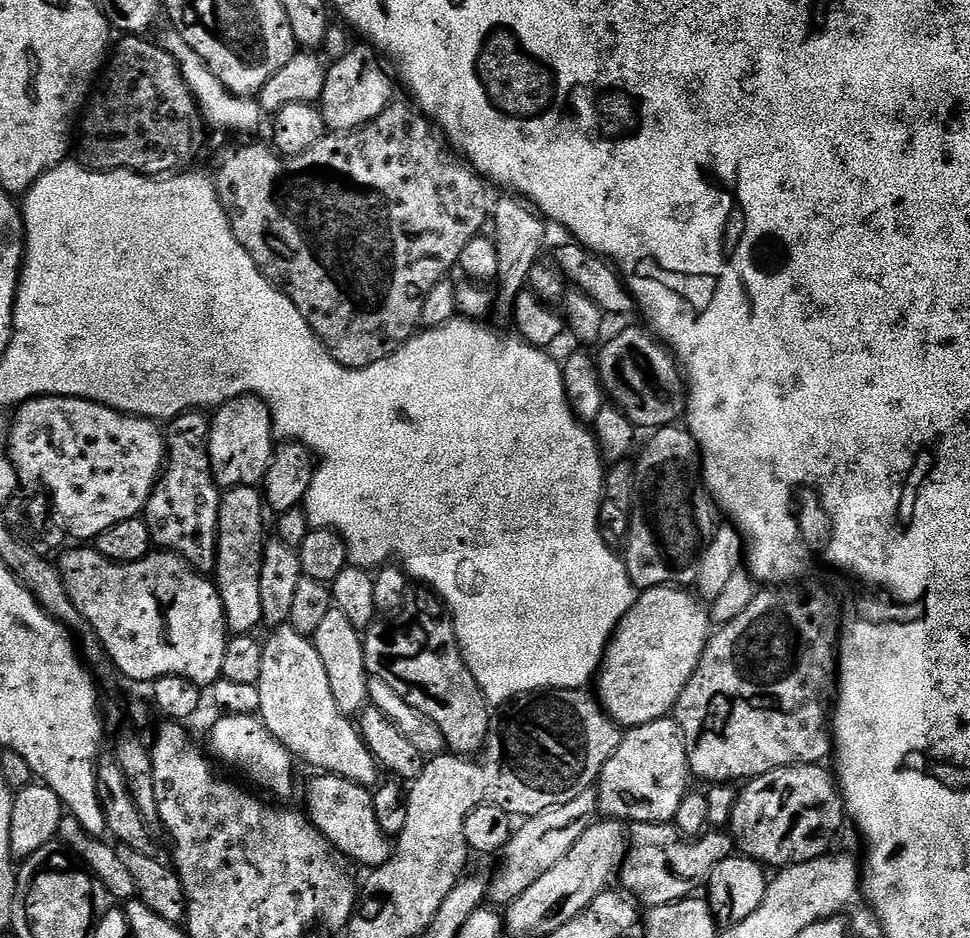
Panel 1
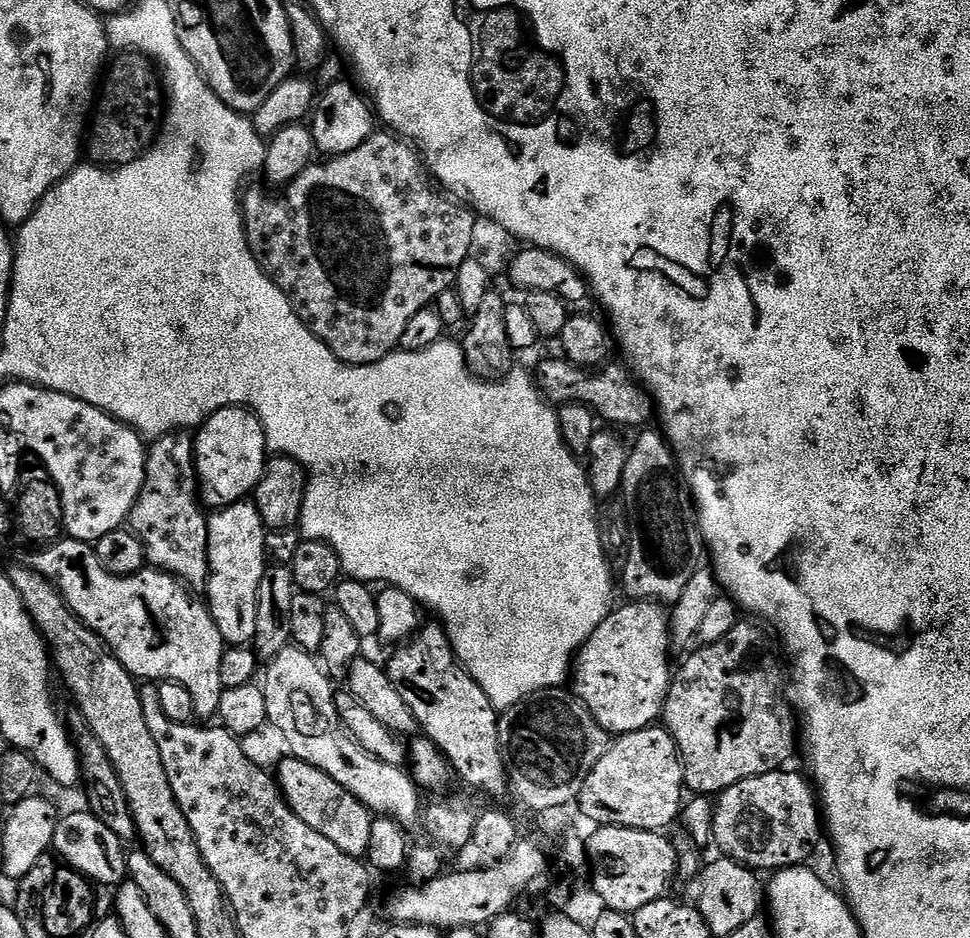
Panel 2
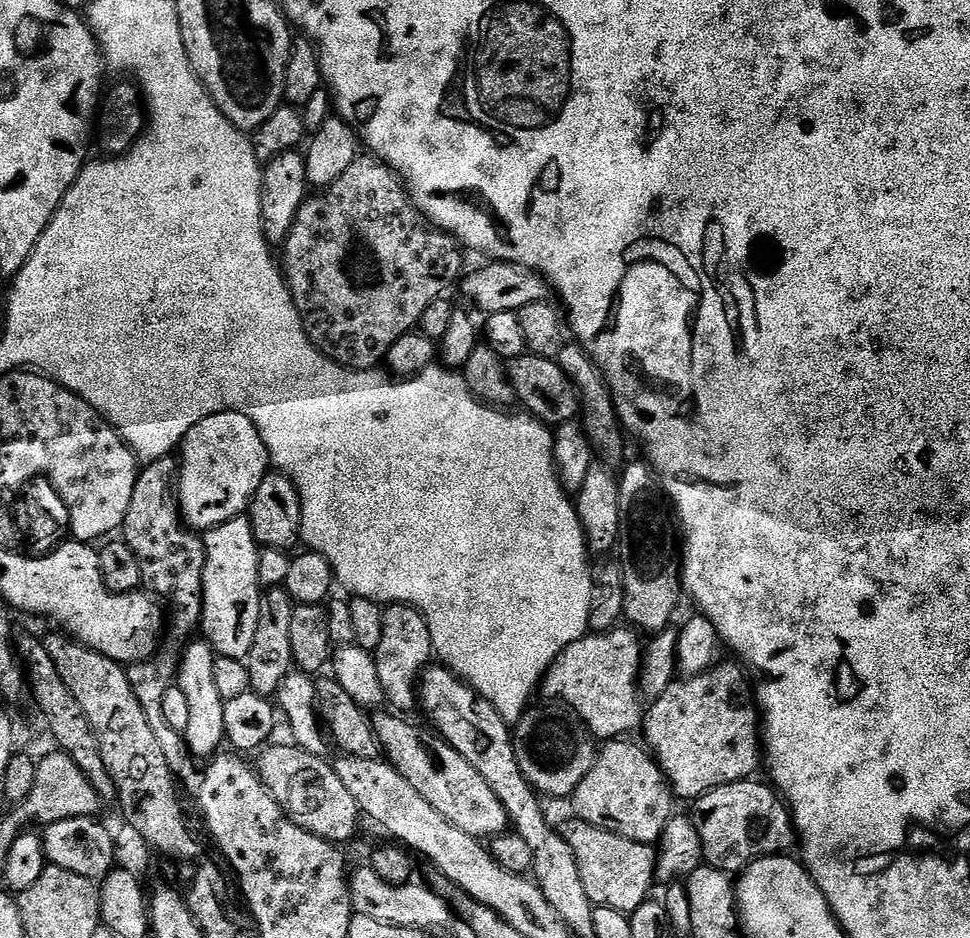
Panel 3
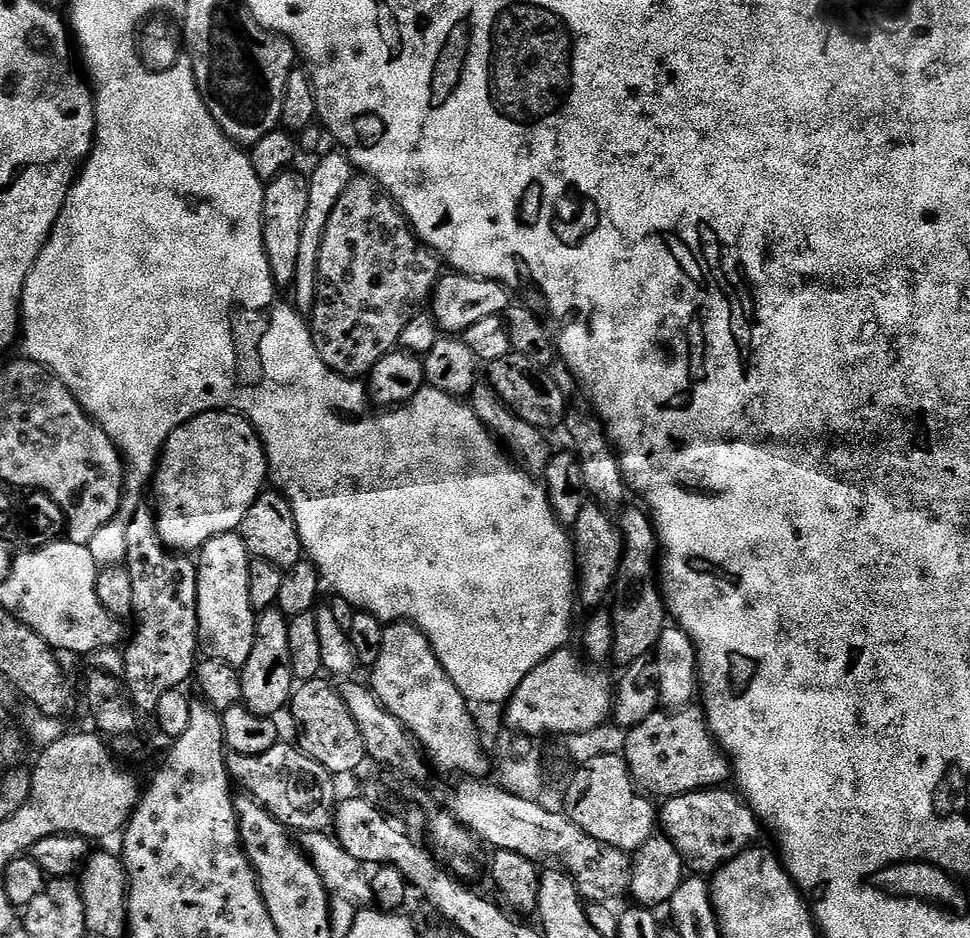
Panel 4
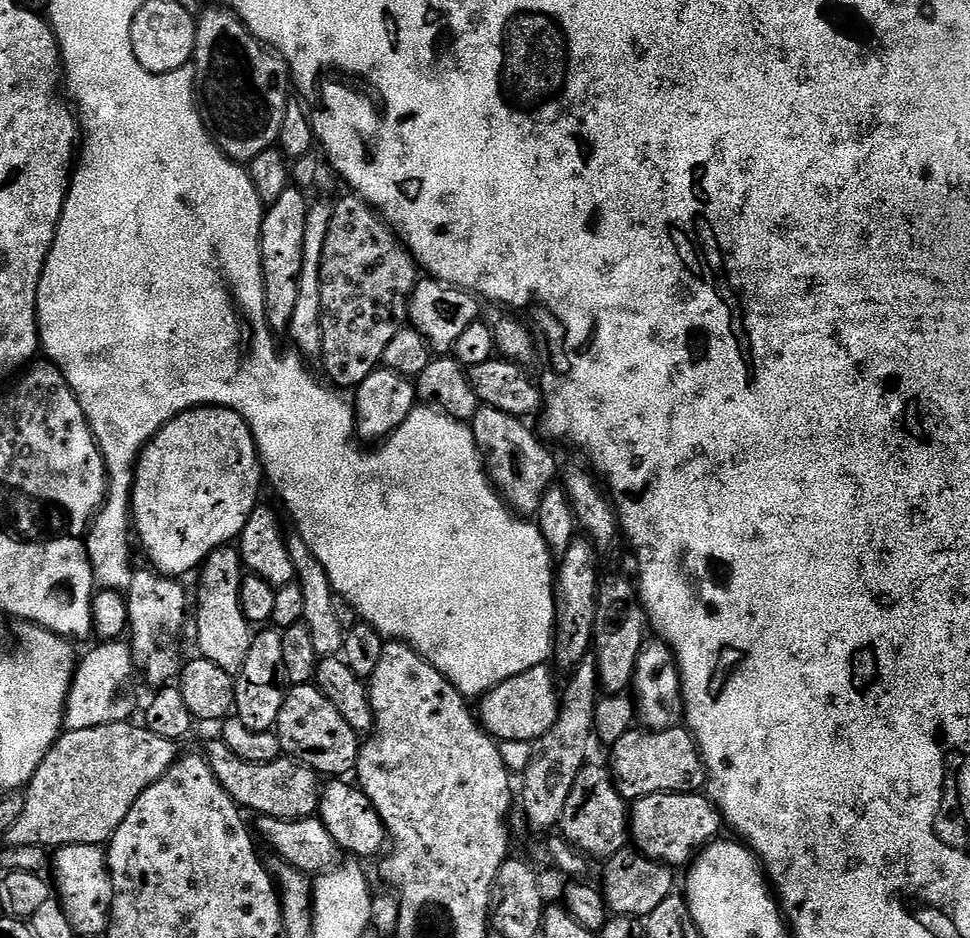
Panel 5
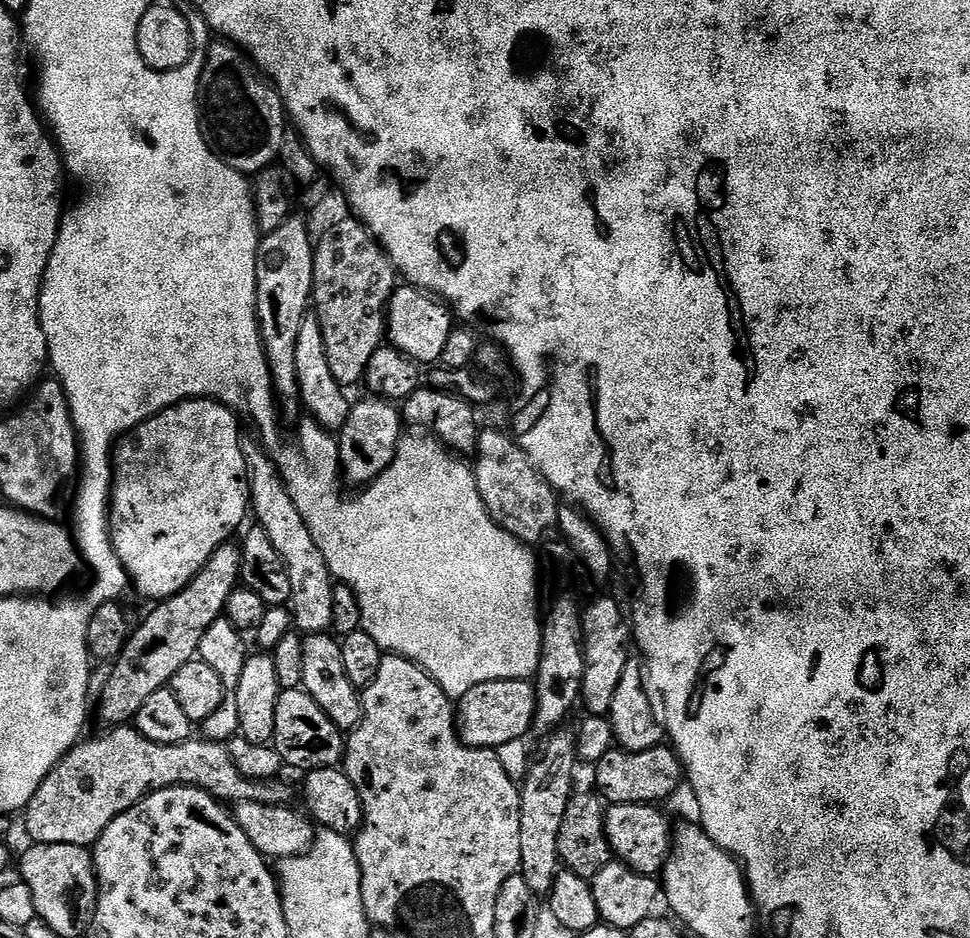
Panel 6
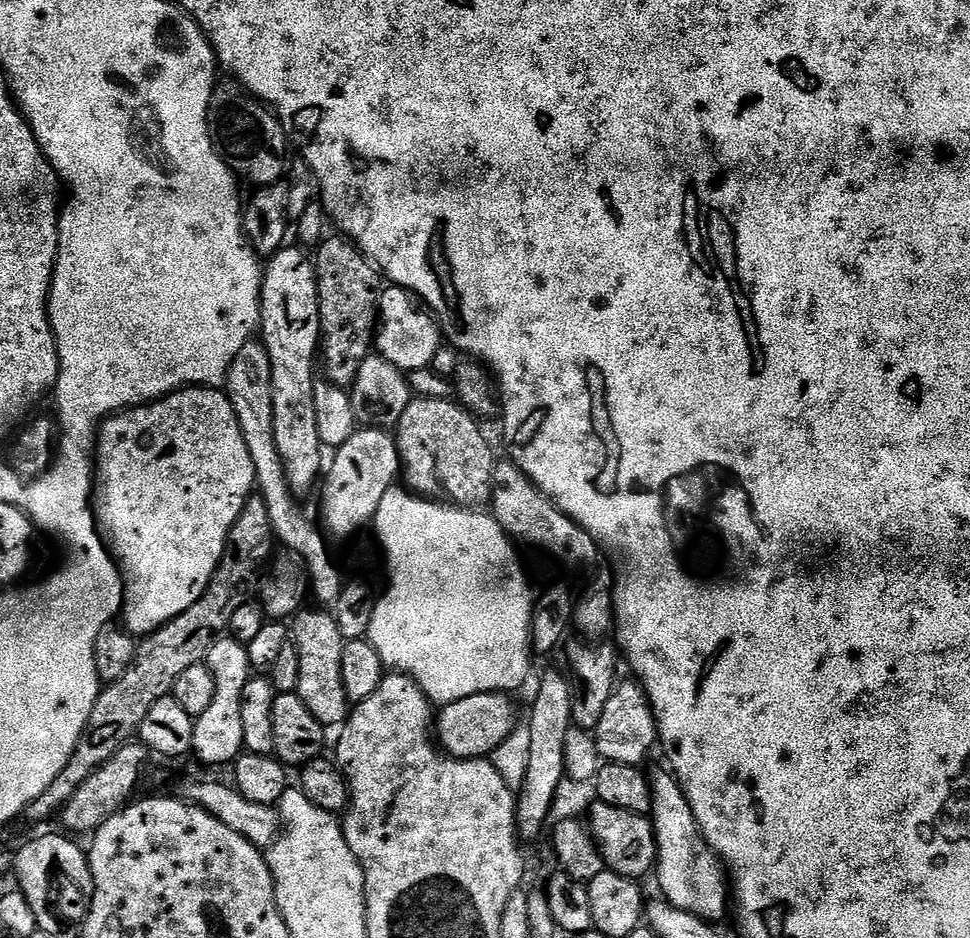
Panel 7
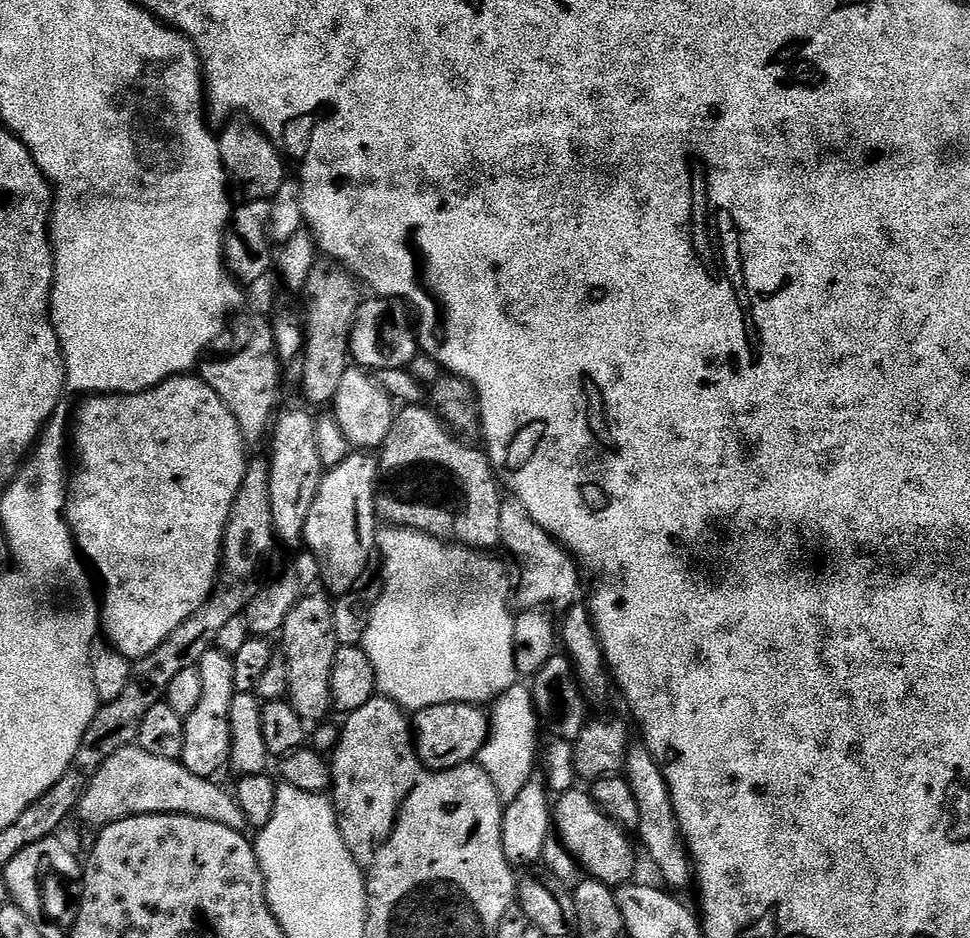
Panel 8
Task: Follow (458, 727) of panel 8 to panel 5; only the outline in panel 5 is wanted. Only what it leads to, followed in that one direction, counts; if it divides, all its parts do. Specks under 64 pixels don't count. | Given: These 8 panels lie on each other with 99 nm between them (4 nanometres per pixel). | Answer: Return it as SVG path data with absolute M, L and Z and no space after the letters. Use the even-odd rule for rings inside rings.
M539 664L514 678L506 678L506 682L502 682L484 693L480 712L478 708L478 719L484 731L493 740L497 742L506 740L510 742L535 742L538 738L542 738L542 734L546 734L546 730L550 730L550 726L554 726L560 713L561 693L558 691L558 684L556 688L556 680L552 677L551 671L553 672L553 669L548 664Z

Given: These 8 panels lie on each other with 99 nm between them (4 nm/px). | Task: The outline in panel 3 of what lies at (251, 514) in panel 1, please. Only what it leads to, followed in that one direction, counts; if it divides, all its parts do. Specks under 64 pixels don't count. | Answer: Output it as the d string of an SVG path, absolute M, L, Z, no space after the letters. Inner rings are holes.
M247 515L235 516L222 526L207 529L202 536L206 550L206 566L202 570L202 618L199 631L217 656L247 661L254 634L258 630L258 614L262 587L258 578L260 545L257 544Z

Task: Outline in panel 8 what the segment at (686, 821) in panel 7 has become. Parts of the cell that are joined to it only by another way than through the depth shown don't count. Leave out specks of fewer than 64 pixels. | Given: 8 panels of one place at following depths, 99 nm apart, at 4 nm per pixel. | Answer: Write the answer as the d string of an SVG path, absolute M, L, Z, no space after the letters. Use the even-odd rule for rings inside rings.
M632 742L628 746L622 772L630 790L634 792L634 802L638 802L638 840L641 840L639 843L642 848L644 843L649 858L656 863L661 878L665 880L663 883L669 889L677 890L676 888L684 888L687 884L689 887L694 880L692 857L689 856L688 845L680 834L674 802L670 798L670 790L664 777L664 769L643 743Z

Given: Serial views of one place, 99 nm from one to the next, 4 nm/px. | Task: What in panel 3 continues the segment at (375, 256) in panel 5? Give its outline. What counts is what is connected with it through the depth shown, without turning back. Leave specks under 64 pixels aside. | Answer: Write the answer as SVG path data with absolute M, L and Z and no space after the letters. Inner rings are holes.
M371 154L357 155L350 170L346 170L346 174L338 178L338 182L334 182L329 188L323 189L319 194L304 201L298 210L290 234L283 242L282 251L284 251L282 275L288 282L288 291L291 292L292 301L295 302L300 312L309 340L316 347L317 352L324 353L334 363L340 364L343 368L350 368L353 372L371 372L379 369L387 361L390 346L394 346L394 342L398 342L398 338L402 338L407 332L413 331L419 325L422 314L426 314L426 306L430 306L430 302L441 299L447 293L444 291L456 279L457 283L465 271L463 256L465 253L462 251L460 241L450 233L437 228L427 216L422 215L419 208L413 204L412 197L400 175L389 164L384 163L379 156Z

